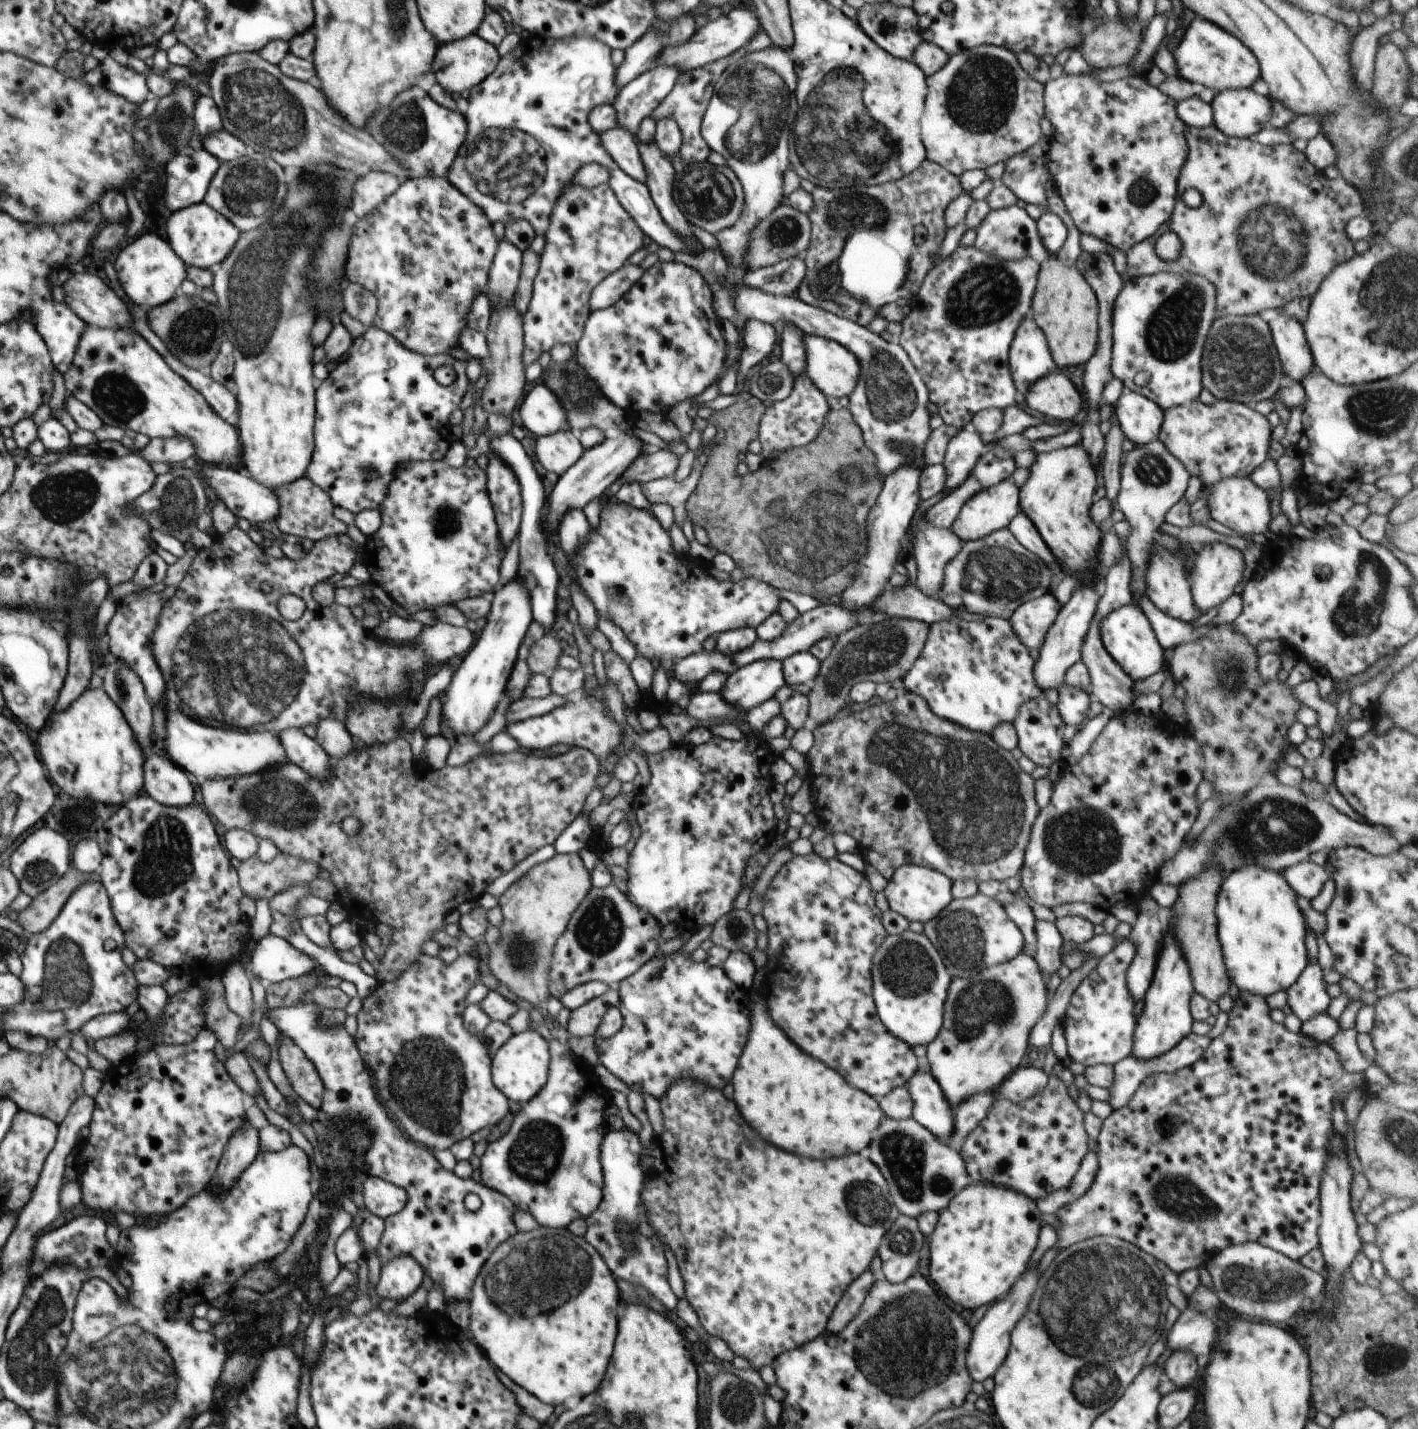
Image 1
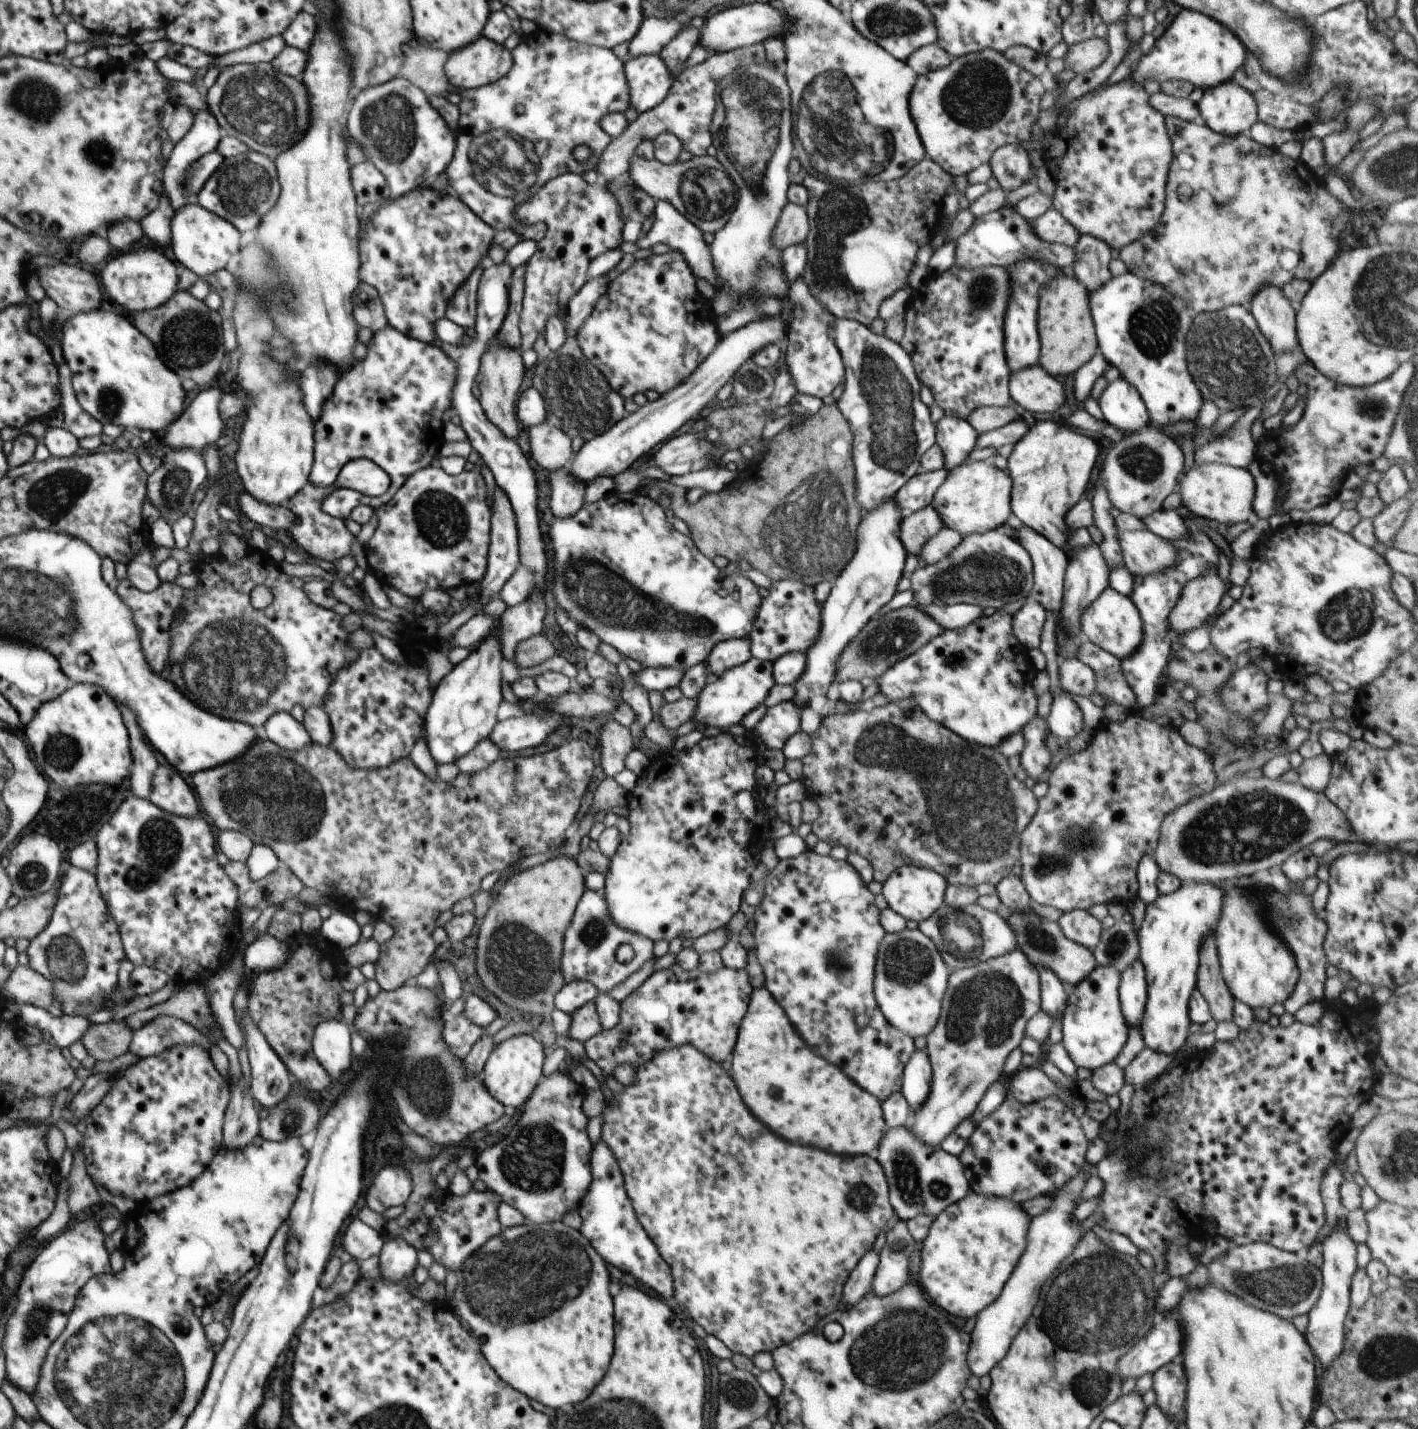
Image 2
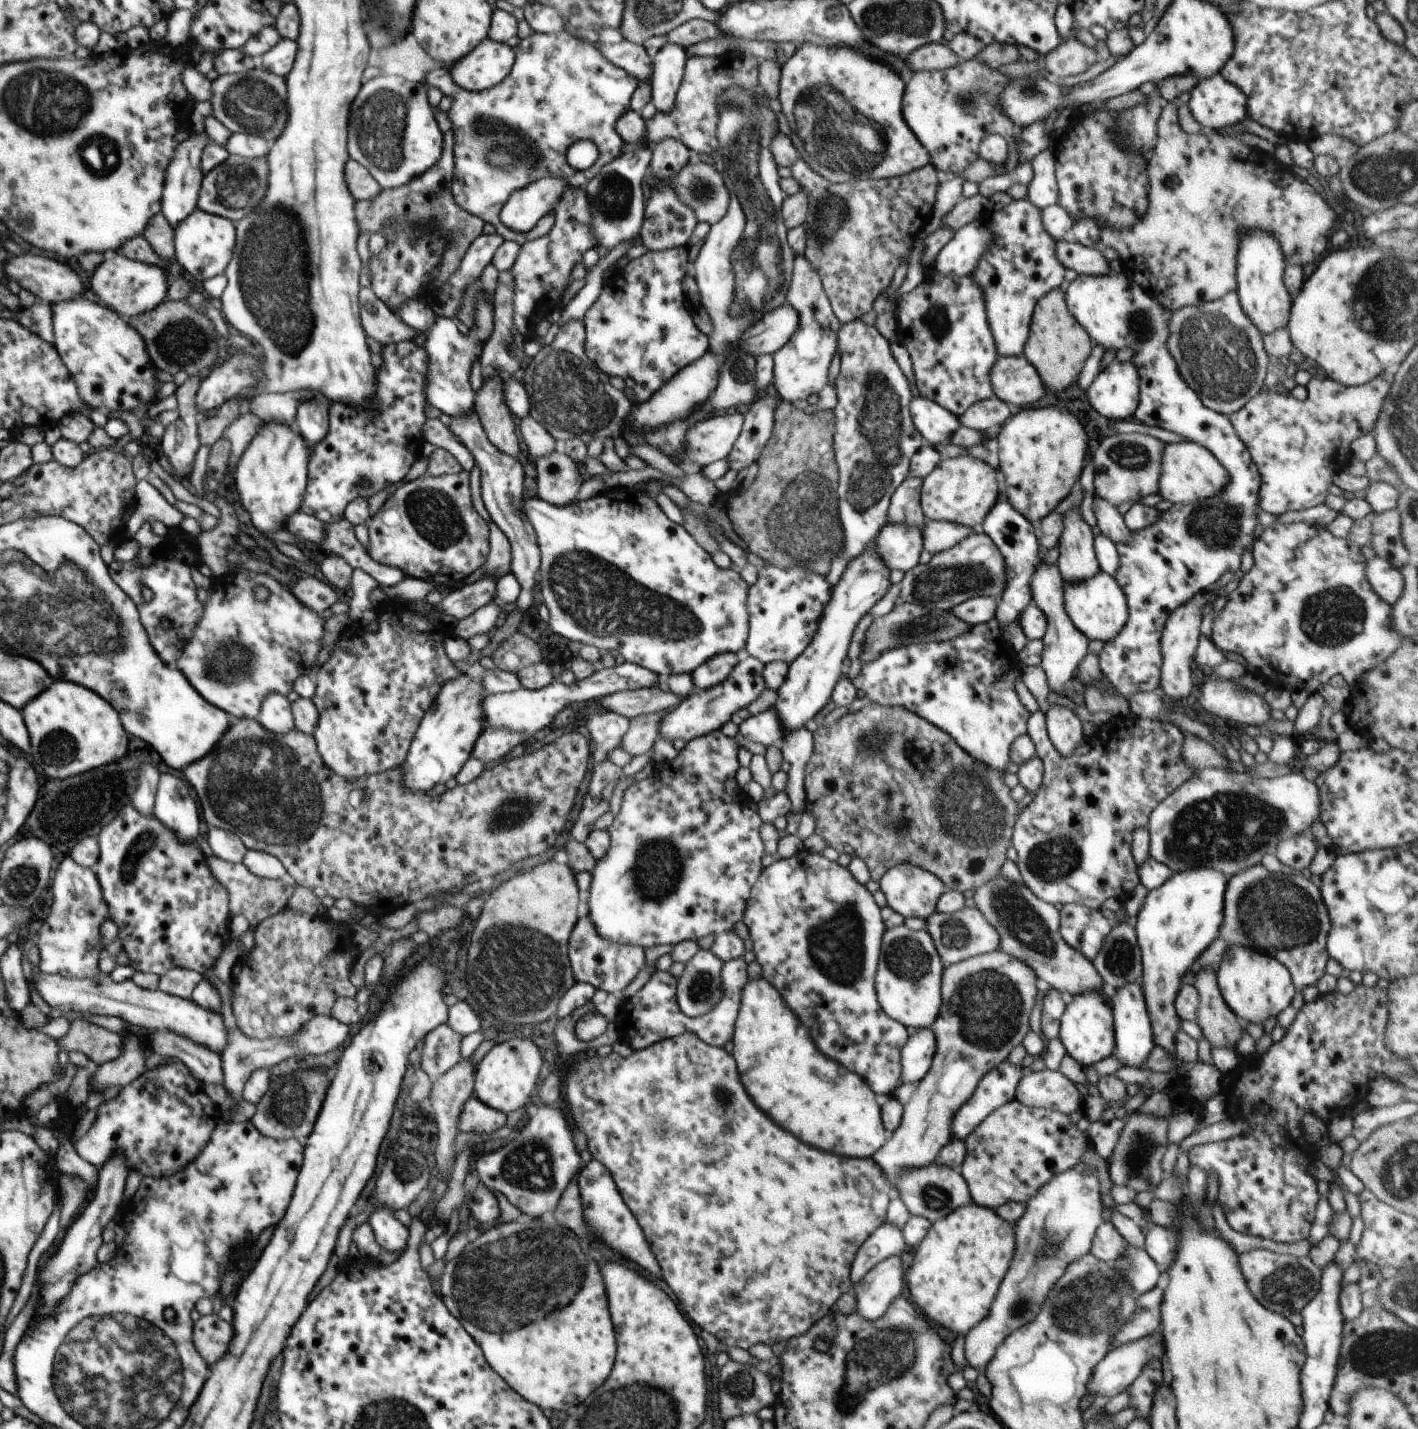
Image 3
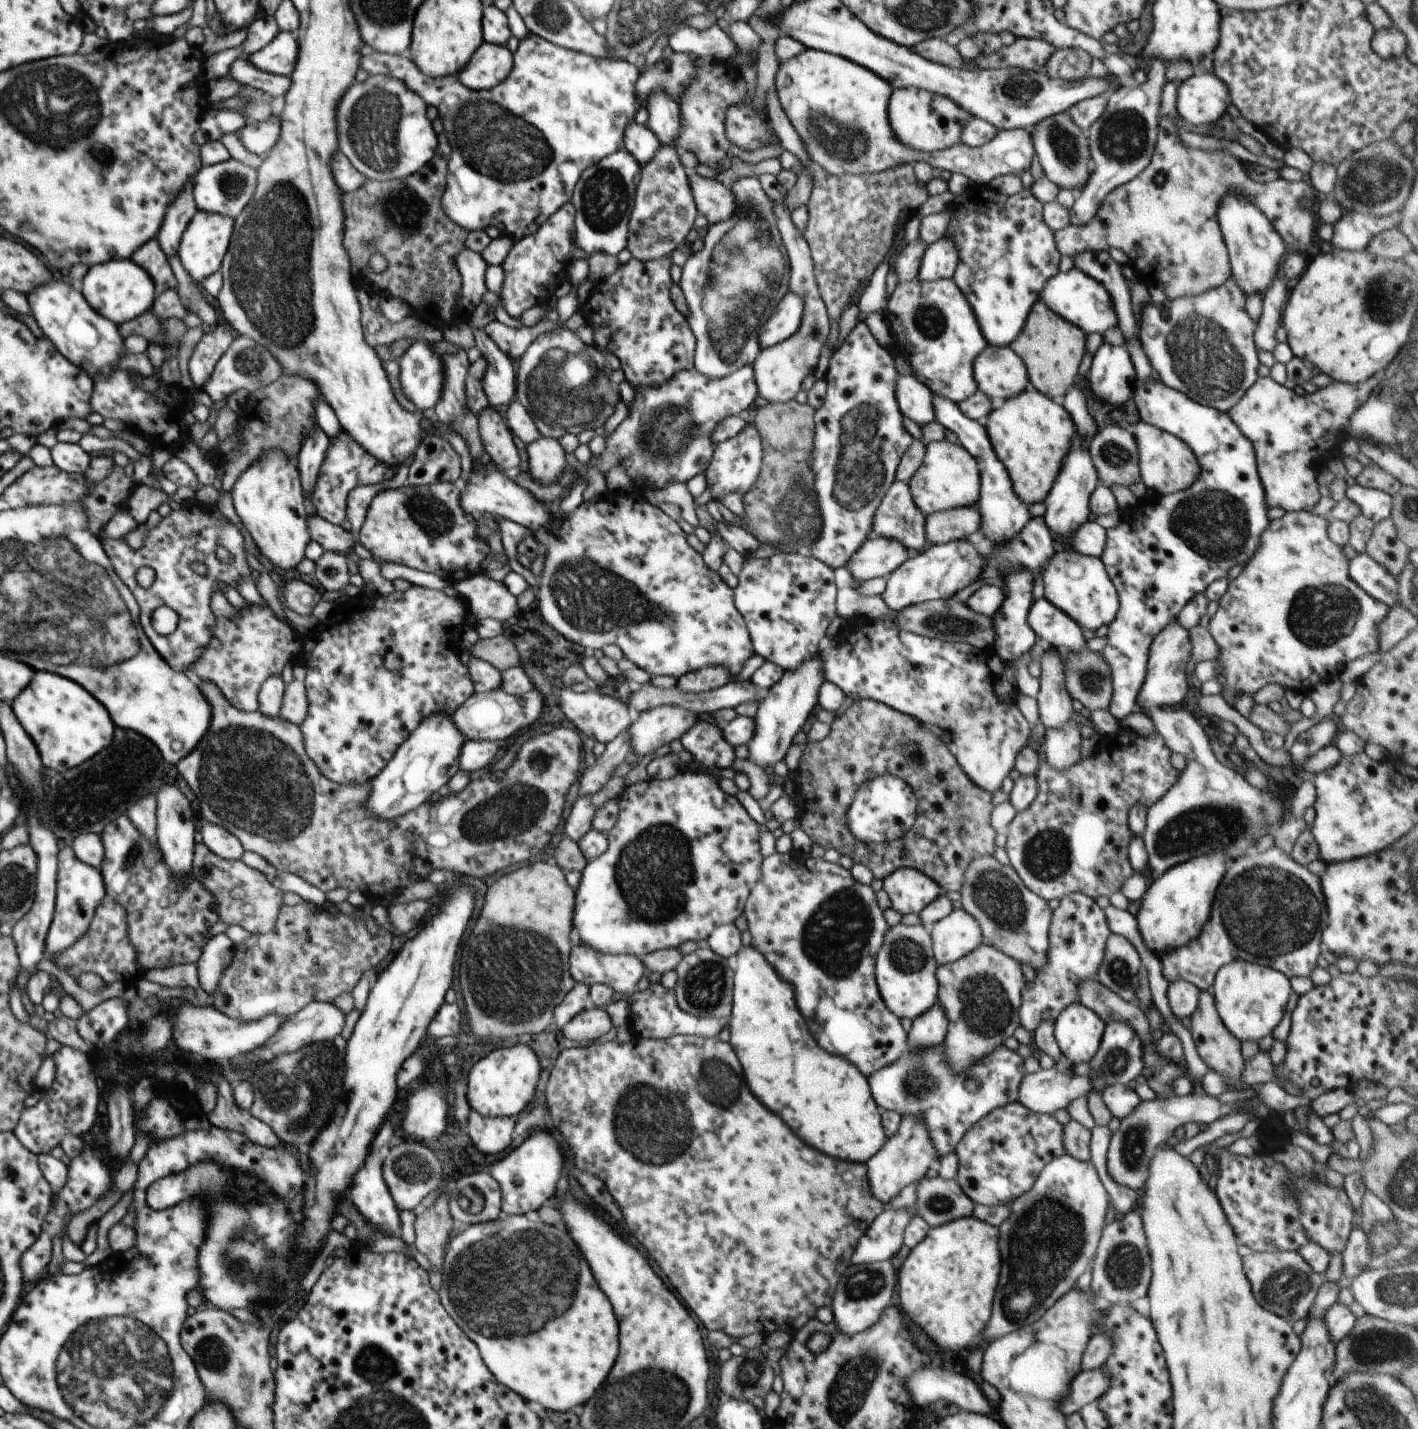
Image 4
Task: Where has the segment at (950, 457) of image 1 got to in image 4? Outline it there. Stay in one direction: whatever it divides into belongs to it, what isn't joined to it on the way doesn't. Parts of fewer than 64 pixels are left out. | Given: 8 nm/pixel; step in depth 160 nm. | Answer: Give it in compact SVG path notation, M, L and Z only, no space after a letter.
M899 374L894 395L897 398L902 414L920 427L936 421L933 394L916 377Z

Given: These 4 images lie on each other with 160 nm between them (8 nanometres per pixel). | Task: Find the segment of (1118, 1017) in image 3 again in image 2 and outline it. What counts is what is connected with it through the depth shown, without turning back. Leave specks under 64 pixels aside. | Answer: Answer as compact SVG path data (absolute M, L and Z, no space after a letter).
M1136 959L1121 972L1119 982L1119 1001L1125 1021L1132 1026L1141 1025L1145 1004L1148 998L1145 968L1142 961Z

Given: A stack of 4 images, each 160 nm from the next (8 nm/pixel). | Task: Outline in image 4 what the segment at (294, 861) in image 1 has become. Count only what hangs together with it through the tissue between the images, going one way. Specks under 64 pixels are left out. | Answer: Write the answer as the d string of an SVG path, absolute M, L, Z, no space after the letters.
M196 843L192 874L218 899L218 921L238 924L252 935L266 934L274 928L285 892L276 888L263 872L244 864L241 858L235 861L220 858L204 843Z

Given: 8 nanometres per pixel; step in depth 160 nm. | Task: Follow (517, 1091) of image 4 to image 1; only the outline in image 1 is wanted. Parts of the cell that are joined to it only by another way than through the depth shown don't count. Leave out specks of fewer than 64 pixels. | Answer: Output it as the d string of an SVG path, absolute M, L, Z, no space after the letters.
M538 1031L512 1035L492 1056L492 1080L496 1088L521 1105L528 1102L546 1084L549 1071L548 1043Z

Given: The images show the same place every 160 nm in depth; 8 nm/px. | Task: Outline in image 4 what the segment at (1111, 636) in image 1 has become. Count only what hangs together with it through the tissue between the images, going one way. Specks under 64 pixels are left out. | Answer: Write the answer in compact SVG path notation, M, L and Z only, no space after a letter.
M1057 548L1053 562L1044 572L1044 598L1067 614L1082 630L1109 626L1119 611L1119 596L1104 563L1099 558L1081 555L1074 550Z

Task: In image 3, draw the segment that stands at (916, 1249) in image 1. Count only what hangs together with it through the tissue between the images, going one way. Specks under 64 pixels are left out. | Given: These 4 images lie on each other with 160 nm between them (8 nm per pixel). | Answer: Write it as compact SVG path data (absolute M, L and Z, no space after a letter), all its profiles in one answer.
M901 1255L888 1257L886 1260L873 1266L856 1284L853 1284L852 1294L856 1298L856 1314L860 1314L864 1320L874 1322L887 1312L888 1306L902 1295L906 1273L902 1269Z

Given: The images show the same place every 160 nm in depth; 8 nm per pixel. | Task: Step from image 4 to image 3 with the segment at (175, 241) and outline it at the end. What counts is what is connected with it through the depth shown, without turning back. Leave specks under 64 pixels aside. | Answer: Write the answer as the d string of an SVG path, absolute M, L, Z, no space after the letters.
M205 130L200 133L192 132L187 140L178 144L175 156L168 166L161 192L161 211L166 220L173 226L173 230L182 219L185 219L197 208L199 190L204 176L201 171L201 156L204 147L210 142L212 140Z

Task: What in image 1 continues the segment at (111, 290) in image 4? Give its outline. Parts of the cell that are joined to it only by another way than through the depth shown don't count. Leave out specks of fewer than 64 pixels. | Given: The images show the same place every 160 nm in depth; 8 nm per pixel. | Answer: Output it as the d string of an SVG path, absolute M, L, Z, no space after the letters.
M139 233L134 242L128 241L121 249L113 266L126 296L134 304L147 310L172 300L174 295L179 293L184 279L187 278L186 263L162 233Z

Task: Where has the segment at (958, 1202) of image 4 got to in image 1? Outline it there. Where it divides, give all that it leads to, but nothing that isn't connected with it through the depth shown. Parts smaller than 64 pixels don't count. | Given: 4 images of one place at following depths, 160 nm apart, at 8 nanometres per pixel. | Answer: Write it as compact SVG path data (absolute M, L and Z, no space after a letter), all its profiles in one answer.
M884 1114L881 1123L874 1132L874 1139L870 1141L869 1147L869 1159L882 1171L888 1183L894 1206L898 1208L900 1214L910 1218L917 1218L922 1213L932 1211L941 1213L956 1194L973 1183L958 1149L936 1138L927 1128L916 1122L914 1117L896 1120Z

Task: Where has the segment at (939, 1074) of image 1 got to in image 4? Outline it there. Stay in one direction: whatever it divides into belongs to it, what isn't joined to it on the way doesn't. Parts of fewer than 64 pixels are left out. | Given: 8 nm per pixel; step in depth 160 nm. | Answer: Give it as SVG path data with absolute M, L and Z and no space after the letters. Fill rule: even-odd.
M982 944L958 961L938 966L936 979L939 989L939 1006L945 1011L948 1020L946 1039L943 1041L945 1060L954 1073L965 1073L995 1048L1004 1045L1004 1040L1008 1036L1013 1036L1014 1031L1021 1025L1019 1017L1021 994L1027 981L1020 965L1014 958L997 948ZM902 1117L898 1133L888 1137L882 1149L865 1163L871 1193L888 1207L897 1195L911 1183L918 1183L928 1173L939 1153L931 1142L927 1126L914 1117Z

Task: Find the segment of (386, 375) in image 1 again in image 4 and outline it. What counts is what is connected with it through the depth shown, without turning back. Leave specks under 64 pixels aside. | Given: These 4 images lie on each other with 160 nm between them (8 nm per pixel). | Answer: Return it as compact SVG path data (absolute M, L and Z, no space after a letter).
M342 429L335 437L329 438L330 444L326 451L326 458L323 460L319 470L316 484L311 492L311 504L316 515L335 525L341 525L347 518L347 496L348 493L358 486L380 484L390 481L399 468L392 468L367 453L363 446Z

